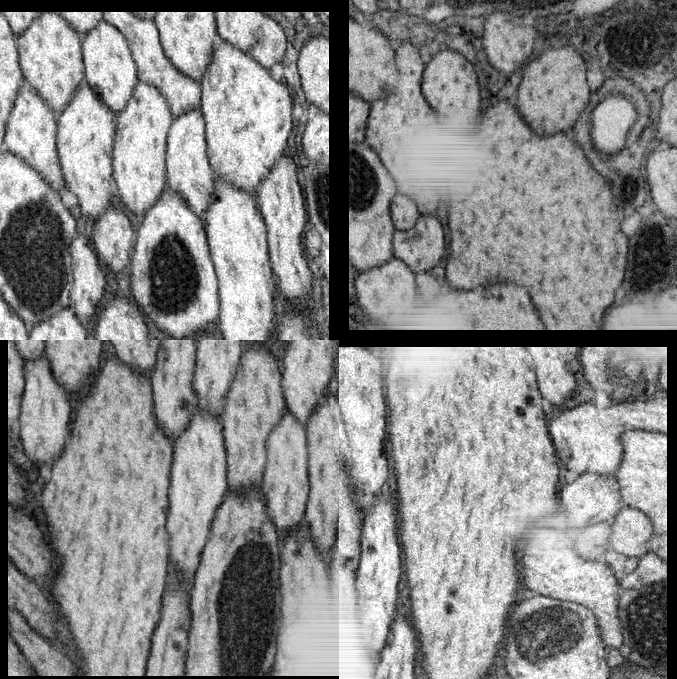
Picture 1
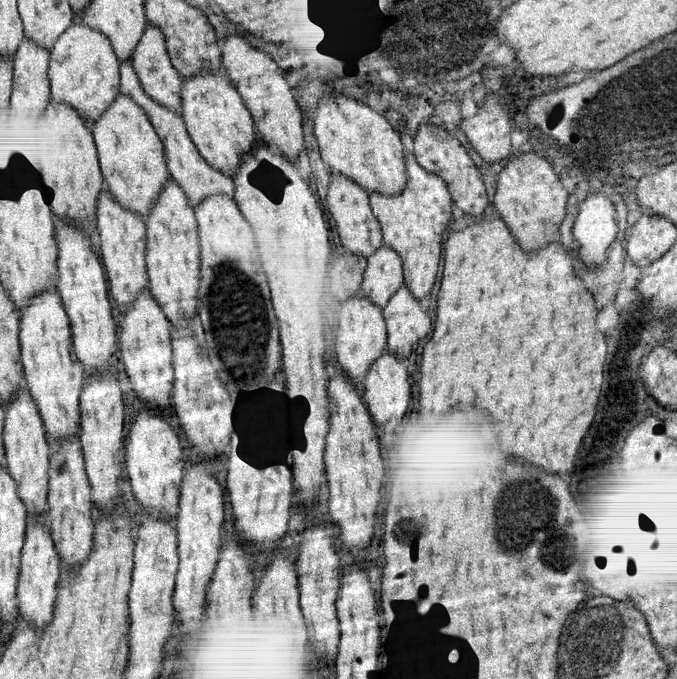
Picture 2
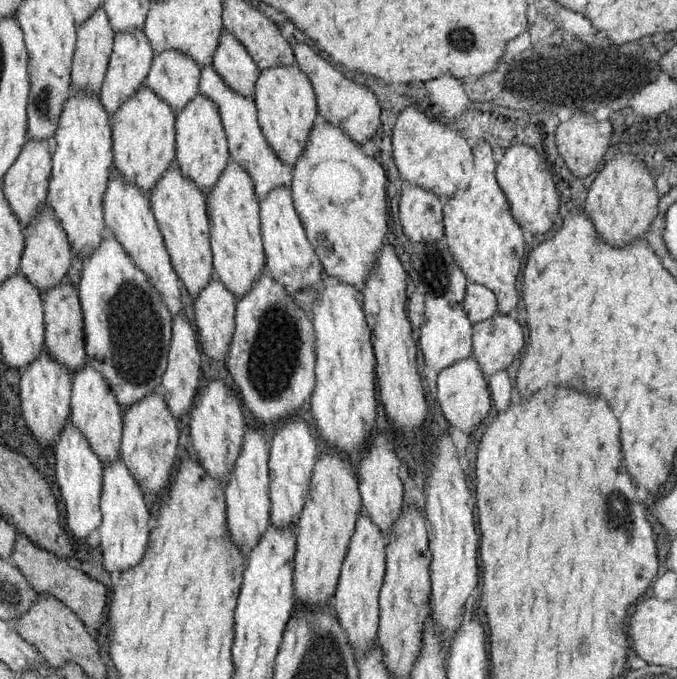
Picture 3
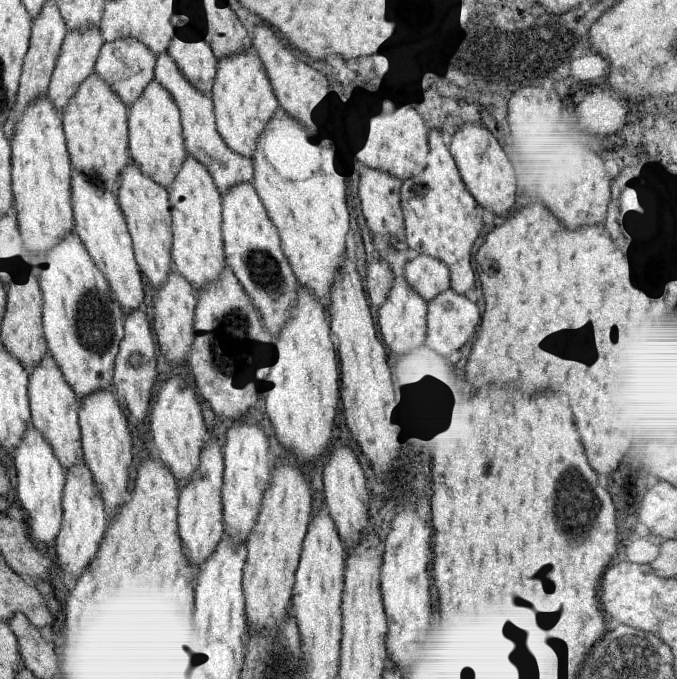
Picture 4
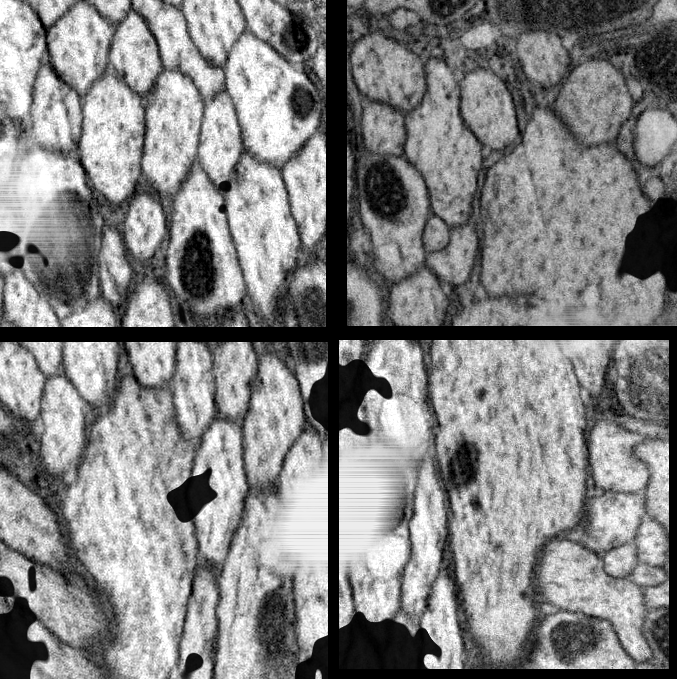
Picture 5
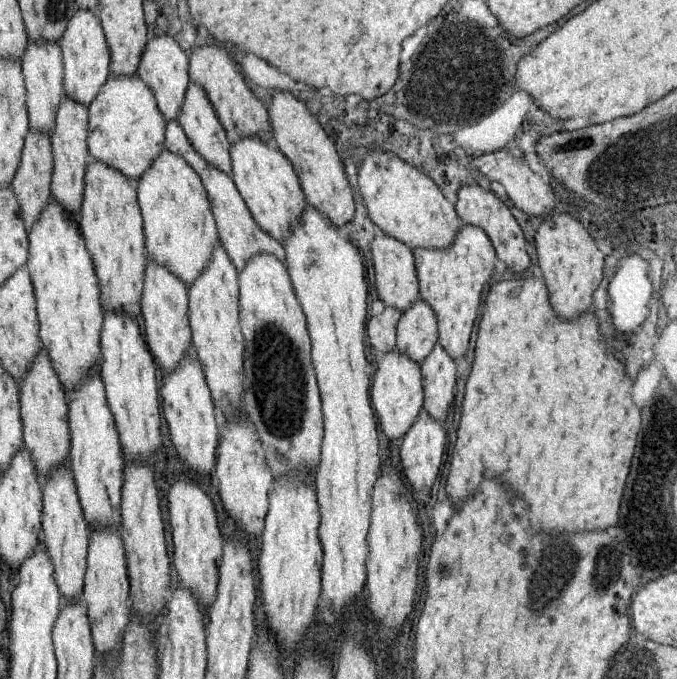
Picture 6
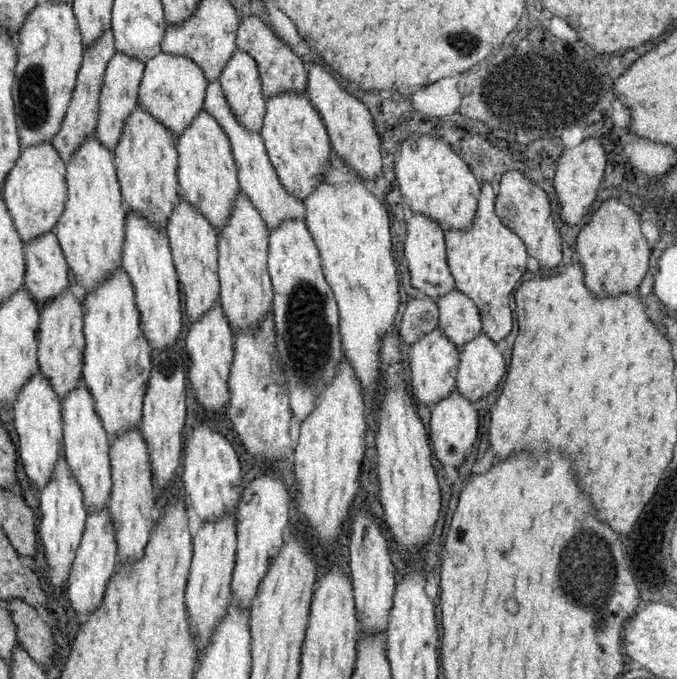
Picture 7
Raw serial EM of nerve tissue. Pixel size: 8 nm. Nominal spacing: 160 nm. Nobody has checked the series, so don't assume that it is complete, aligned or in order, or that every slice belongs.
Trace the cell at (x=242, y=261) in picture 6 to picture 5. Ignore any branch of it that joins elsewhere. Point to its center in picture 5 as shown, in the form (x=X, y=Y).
(x=167, y=23)

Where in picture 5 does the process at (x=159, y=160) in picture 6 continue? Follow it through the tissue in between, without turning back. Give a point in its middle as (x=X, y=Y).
(x=135, y=56)

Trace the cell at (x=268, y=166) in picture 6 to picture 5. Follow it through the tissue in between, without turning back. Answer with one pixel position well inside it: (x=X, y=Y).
(x=215, y=19)

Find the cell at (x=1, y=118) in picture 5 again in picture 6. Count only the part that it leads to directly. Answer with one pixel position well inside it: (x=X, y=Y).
(x=13, y=318)

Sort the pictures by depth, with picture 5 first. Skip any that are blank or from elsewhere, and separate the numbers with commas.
5, 1, 3, 4, 7, 2, 6

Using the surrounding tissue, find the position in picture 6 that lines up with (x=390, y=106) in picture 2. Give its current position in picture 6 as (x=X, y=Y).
(x=430, y=143)

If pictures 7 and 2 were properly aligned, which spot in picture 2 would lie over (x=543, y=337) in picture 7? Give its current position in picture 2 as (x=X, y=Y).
(x=470, y=268)

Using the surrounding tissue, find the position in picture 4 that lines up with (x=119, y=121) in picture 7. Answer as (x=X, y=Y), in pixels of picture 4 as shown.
(x=71, y=120)

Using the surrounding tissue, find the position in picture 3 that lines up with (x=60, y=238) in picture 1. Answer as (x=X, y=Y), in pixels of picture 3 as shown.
(x=155, y=295)

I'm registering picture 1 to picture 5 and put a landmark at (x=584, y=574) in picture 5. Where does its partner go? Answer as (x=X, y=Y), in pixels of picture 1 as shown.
(x=542, y=559)

